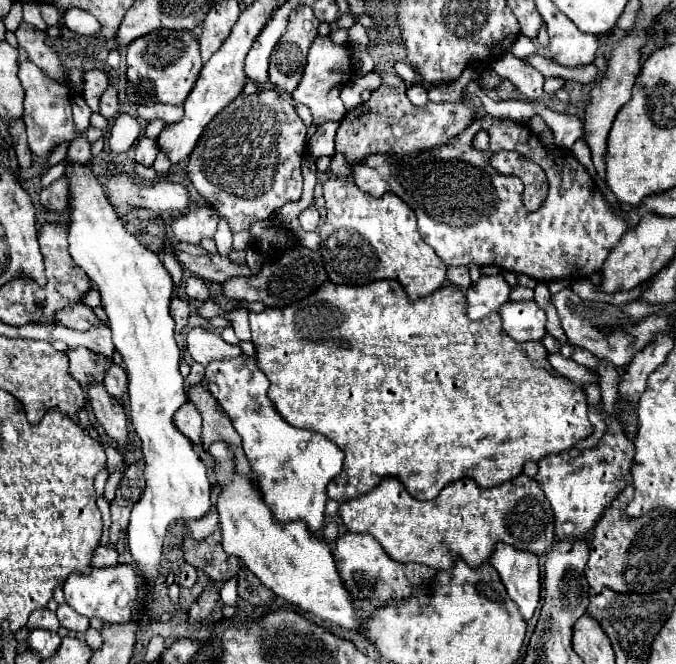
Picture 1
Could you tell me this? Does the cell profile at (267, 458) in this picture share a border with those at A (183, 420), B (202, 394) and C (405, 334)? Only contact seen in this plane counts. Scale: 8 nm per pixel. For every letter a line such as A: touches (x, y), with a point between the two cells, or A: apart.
A: apart
B: touches (241, 446)
C: touches (301, 427)

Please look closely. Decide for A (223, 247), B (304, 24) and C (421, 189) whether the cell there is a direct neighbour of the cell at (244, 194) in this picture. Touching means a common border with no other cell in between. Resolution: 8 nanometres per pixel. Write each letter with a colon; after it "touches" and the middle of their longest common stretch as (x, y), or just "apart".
A: touches (227, 224)
B: touches (280, 90)
C: apart

